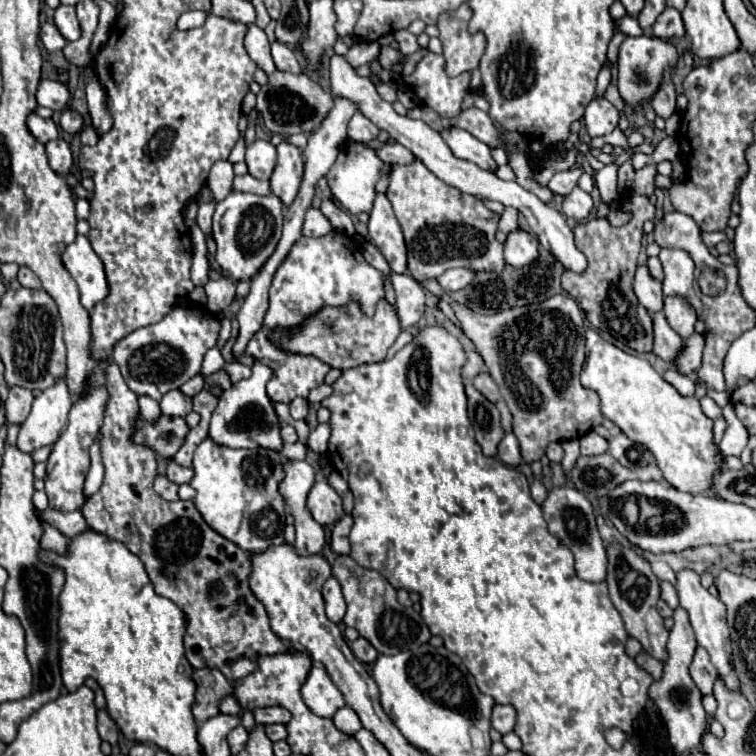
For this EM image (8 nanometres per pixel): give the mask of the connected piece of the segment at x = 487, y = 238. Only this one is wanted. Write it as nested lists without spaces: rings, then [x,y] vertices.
[[[414,161],[410,165],[394,165],[386,197],[390,199],[396,219],[402,225],[402,233],[408,245],[408,271],[416,281],[422,281],[428,277],[438,279],[438,275],[442,275],[452,267],[466,267],[472,271],[496,271],[496,273],[504,269],[506,265],[502,255],[504,245],[498,243],[494,237],[500,215],[490,211],[474,195],[462,193],[456,187],[442,183],[442,179],[438,179],[430,169],[426,169],[422,161]]]

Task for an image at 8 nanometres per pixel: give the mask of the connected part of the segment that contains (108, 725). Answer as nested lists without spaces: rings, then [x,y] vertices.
[[[98,711],[98,733],[102,741],[108,741],[112,747],[118,745],[118,727],[106,711]]]

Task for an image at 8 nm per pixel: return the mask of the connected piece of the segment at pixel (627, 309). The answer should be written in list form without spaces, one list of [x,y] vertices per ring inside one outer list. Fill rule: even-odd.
[[[628,191],[622,201],[622,211],[632,213],[630,221],[622,227],[610,225],[608,219],[590,219],[586,223],[578,223],[574,231],[576,247],[586,255],[588,267],[584,273],[562,273],[562,289],[578,301],[584,309],[586,319],[600,331],[600,335],[614,343],[626,345],[636,353],[650,353],[654,343],[652,333],[652,319],[634,295],[632,281],[638,267],[638,253],[642,249],[642,225],[646,219],[654,219],[654,205],[648,201],[646,195],[638,195],[636,191]]]

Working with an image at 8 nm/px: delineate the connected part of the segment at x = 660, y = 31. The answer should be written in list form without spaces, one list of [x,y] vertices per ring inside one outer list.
[[[666,7],[664,13],[656,19],[652,29],[654,29],[654,37],[662,37],[662,39],[684,37],[684,23],[674,7]]]

